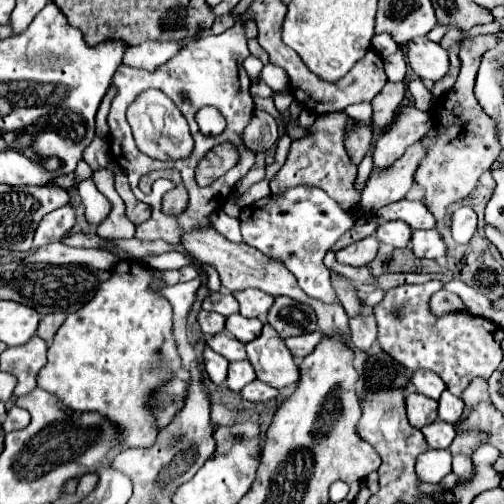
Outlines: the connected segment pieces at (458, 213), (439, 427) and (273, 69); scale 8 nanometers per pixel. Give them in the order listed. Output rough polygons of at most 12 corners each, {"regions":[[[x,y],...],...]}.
{"regions":[[[470,205],[452,213],[454,241],[468,243],[478,217]],[[440,421],[424,427],[430,449],[448,449],[454,425]],[[264,65],[260,79],[274,91],[288,87],[282,67]]]}

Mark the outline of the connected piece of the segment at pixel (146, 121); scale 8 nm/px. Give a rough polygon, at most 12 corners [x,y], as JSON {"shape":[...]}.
{"shape":[[162,91],[128,107],[136,145],[168,161],[190,155],[188,121]]}

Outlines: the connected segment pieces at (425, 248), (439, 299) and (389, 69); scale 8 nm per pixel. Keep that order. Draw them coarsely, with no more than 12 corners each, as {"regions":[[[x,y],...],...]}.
{"regions":[[[414,231],[418,257],[440,259],[446,243],[440,231]],[[438,291],[430,299],[434,315],[464,311],[456,295]],[[404,49],[386,57],[384,67],[390,81],[402,81]]]}

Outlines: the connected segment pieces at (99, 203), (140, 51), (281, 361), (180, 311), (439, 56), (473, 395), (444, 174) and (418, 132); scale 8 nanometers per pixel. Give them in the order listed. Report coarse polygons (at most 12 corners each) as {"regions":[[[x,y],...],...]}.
{"regions":[[[91,178],[78,192],[88,221],[98,225],[110,211]],[[188,41],[142,43],[124,51],[122,63],[154,71]],[[264,325],[246,345],[256,379],[276,389],[298,383],[284,339]],[[200,279],[176,285],[160,285],[174,309],[174,321],[186,319]],[[426,37],[408,43],[412,71],[428,83],[448,73],[448,51]],[[474,379],[464,391],[464,415],[480,399],[488,399],[488,383]],[[494,35],[460,47],[458,81],[434,105],[448,131],[430,141],[414,181],[438,229],[500,155],[474,97]],[[402,107],[390,131],[374,145],[374,171],[388,169],[434,121]]]}

